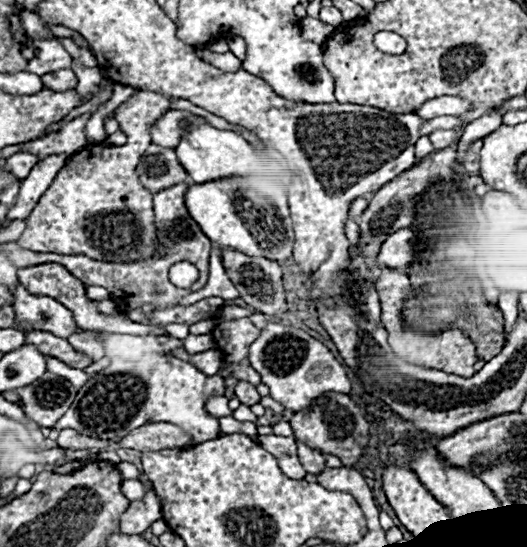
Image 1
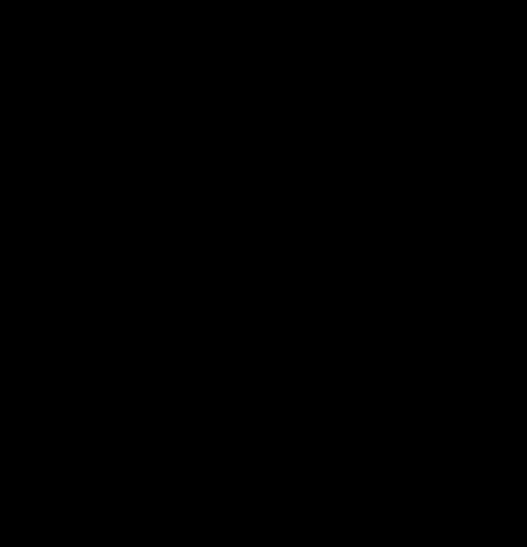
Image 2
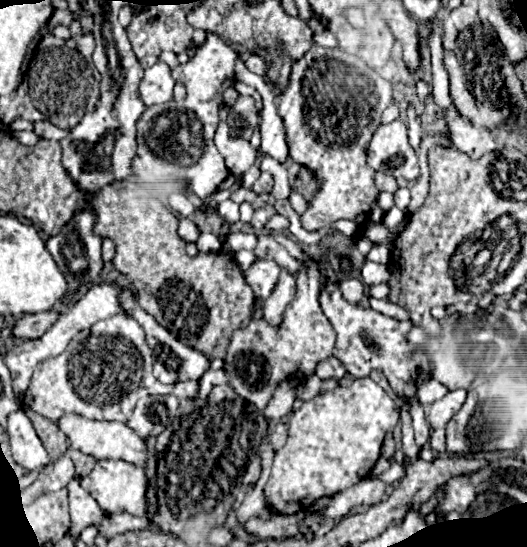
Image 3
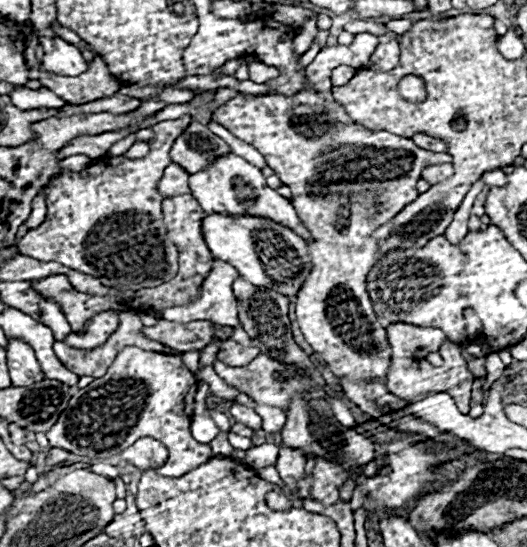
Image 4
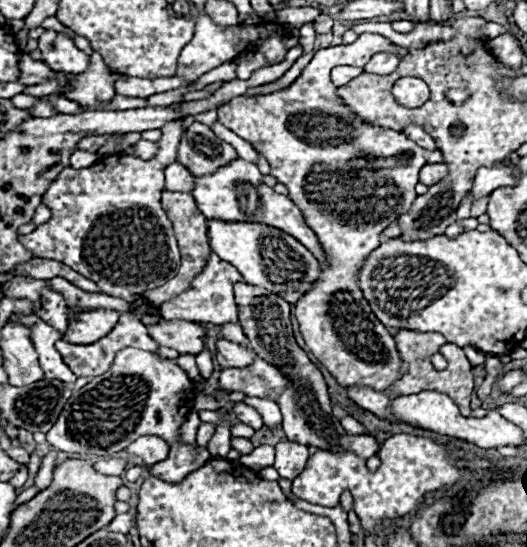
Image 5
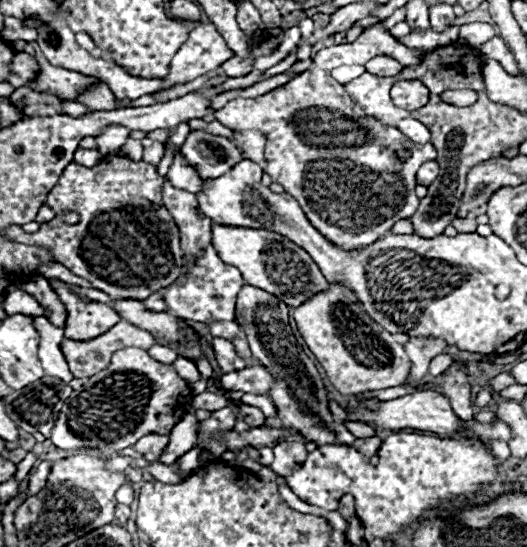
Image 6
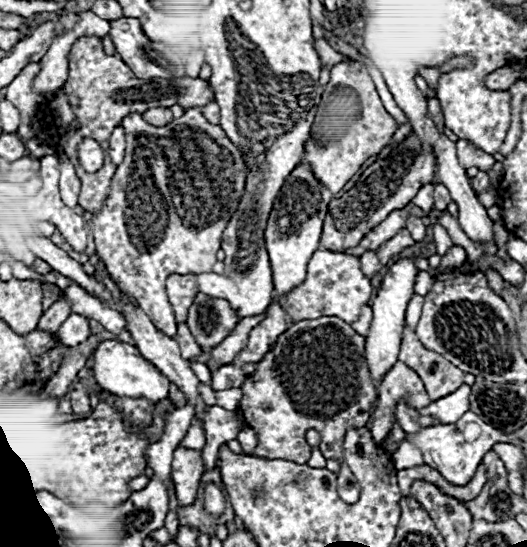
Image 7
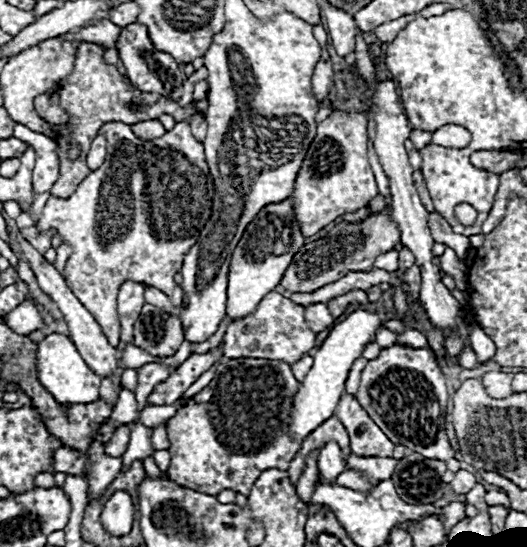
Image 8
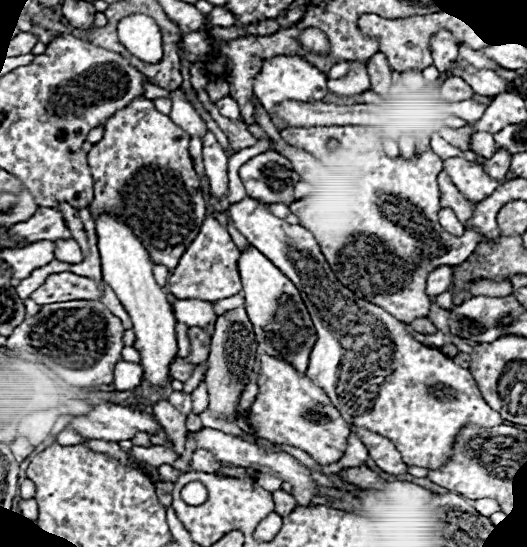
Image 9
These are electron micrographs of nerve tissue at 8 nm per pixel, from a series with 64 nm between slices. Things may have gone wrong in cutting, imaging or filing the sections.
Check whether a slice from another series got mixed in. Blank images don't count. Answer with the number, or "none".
3

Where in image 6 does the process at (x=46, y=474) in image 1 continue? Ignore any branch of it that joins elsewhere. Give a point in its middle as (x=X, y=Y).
(x=79, y=498)

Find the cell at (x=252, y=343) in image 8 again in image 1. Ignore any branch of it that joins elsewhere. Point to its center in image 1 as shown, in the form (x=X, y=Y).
(x=219, y=285)

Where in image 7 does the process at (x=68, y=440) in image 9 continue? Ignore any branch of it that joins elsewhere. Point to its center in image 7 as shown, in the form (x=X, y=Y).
(x=520, y=251)

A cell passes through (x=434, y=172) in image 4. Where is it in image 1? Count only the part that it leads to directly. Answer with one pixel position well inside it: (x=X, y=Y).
(x=441, y=140)

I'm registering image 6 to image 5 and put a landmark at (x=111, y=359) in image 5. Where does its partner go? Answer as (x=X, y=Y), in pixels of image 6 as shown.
(x=111, y=359)

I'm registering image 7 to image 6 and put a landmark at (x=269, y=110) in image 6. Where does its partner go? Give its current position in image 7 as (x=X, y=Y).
(x=147, y=283)

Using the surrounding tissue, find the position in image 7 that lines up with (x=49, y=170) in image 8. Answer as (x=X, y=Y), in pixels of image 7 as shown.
(x=73, y=179)

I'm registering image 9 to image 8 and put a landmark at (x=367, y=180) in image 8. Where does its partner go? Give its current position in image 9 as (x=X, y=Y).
(x=277, y=433)

